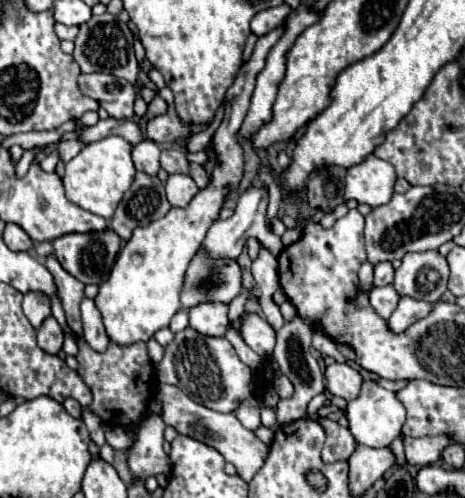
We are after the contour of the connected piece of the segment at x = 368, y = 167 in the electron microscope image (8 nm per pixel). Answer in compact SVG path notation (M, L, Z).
M368 155L366 163L348 169L344 179L344 197L346 201L354 199L370 207L380 207L390 201L394 193L394 181L394 167L388 161L378 159L376 155Z

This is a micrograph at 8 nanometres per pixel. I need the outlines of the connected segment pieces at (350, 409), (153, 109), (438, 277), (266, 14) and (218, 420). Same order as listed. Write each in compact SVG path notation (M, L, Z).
M366 381L362 385L360 397L354 401L348 401L344 413L348 417L348 429L354 435L356 443L366 447L388 447L402 433L402 425L406 421L406 409L396 399L394 391L386 391L374 381Z
M156 95L154 101L148 105L148 115L146 115L146 119L152 119L152 117L156 117L156 115L164 115L166 111L168 111L168 103Z
M438 251L406 253L394 275L394 289L400 297L438 303L446 291L448 263Z
M288 5L264 9L264 11L254 15L254 19L250 23L250 29L256 35L264 35L266 31L270 31L270 27L276 27L278 23L282 23L282 19L286 19L286 15L290 15L290 13L292 13L292 9Z
M158 385L156 391L156 399L162 405L162 421L170 427L174 427L180 435L188 435L194 437L214 449L218 449L224 459L228 463L232 463L238 471L238 475L244 481L250 481L254 477L254 473L262 467L266 455L268 455L268 445L264 445L262 441L256 439L256 435L252 431L248 431L236 417L234 413L218 413L212 411L200 403L194 403L182 389L178 389L176 385Z

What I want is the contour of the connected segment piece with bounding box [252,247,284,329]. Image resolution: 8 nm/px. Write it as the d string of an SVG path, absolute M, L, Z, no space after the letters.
M264 247L260 249L258 259L252 263L252 275L258 283L258 301L260 307L264 311L266 321L274 327L280 329L284 323L284 317L278 309L278 305L274 303L272 295L274 291L280 287L280 277L278 277L278 261L276 257L270 255L270 251L266 251Z

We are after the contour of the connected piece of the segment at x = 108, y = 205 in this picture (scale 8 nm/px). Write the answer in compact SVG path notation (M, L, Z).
M114 135L86 145L74 159L66 163L66 173L62 179L66 197L94 215L112 219L122 195L130 189L136 173L134 163L130 159L130 147L132 145L126 139Z

